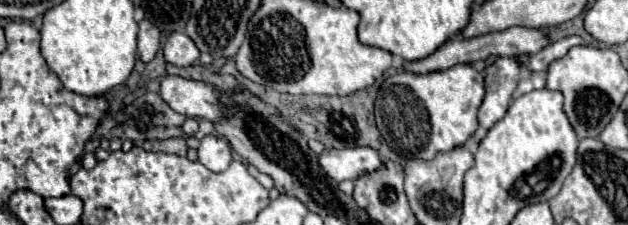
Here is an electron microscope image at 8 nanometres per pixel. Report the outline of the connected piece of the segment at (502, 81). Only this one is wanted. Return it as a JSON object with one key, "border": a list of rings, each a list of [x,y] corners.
{"border":[[[500,57],[486,69],[486,97],[478,111],[480,129],[476,131],[476,141],[484,137],[484,133],[504,117],[508,111],[512,93],[520,79],[520,63],[512,57]]]}

